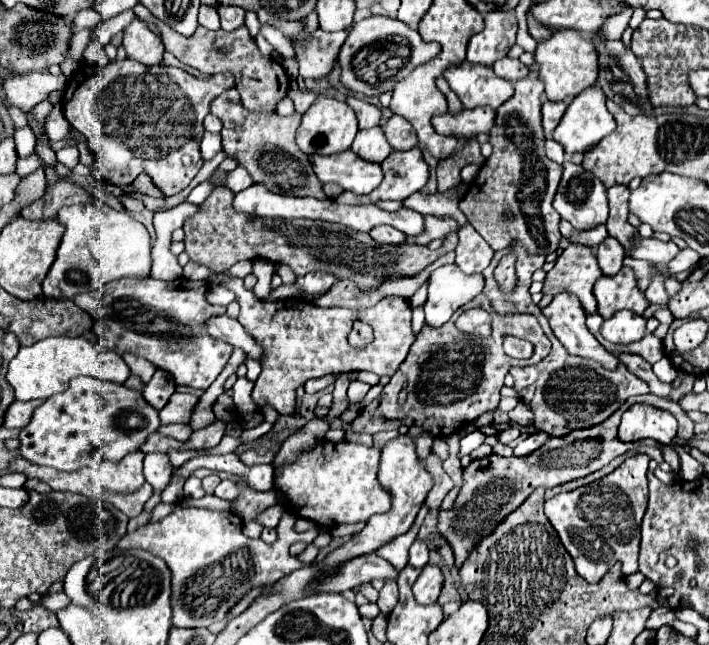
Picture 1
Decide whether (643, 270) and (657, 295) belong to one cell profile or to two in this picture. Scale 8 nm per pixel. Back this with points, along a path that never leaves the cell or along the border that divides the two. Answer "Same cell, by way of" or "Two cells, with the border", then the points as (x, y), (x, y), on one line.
Two cells, with the border (645, 293), (648, 289), (648, 286), (650, 285), (650, 282), (652, 282), (653, 269), (655, 267)

